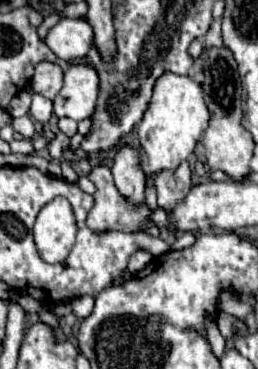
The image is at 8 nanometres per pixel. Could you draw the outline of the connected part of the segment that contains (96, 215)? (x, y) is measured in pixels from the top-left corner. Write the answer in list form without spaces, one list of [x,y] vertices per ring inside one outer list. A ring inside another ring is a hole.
[[[98,166],[90,172],[90,180],[96,184],[94,208],[86,218],[90,230],[122,230],[134,232],[146,226],[150,218],[148,206],[132,208],[116,190],[112,172],[106,166]]]

